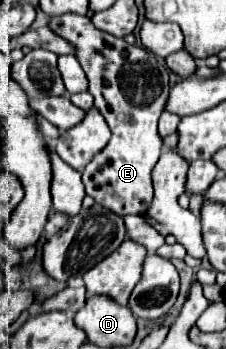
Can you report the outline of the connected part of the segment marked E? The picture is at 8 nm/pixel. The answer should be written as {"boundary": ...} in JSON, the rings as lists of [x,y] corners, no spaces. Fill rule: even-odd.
{"boundary":[[[50,16],[48,26],[58,36],[64,36],[72,48],[76,46],[76,60],[88,78],[88,92],[94,96],[96,110],[104,116],[112,130],[108,146],[94,156],[84,168],[82,180],[86,194],[118,216],[144,214],[152,202],[150,172],[160,158],[162,138],[158,134],[158,118],[164,112],[170,92],[170,70],[166,62],[152,56],[142,46],[128,44],[124,38],[100,32],[90,16]]]}

